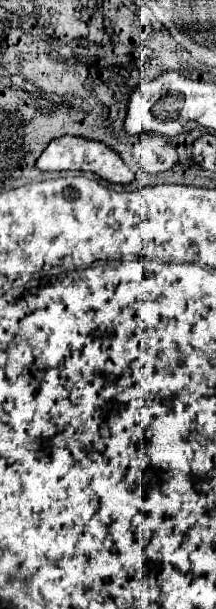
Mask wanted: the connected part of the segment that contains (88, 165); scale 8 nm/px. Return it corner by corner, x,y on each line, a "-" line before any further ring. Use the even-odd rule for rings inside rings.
58,137
54,139
46,151
40,155
40,159
36,161
38,169
42,171
68,171
68,169
80,169
80,171
90,171
100,175
102,179
108,179
112,183
132,183
134,181
134,173
128,169
128,165
120,159
120,155
116,151
112,151
110,147
106,147
100,141
92,141
92,139
84,139
84,137

